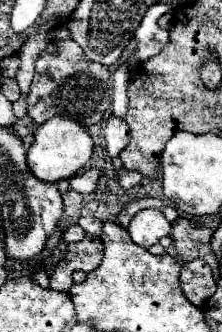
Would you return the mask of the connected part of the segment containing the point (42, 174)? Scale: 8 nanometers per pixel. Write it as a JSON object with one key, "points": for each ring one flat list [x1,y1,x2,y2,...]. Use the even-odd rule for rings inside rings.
{"points":[[52,117,42,123,34,133,34,145,28,149,28,167,40,181,58,183,60,179,74,177,92,157,94,139,88,129,72,119]]}

